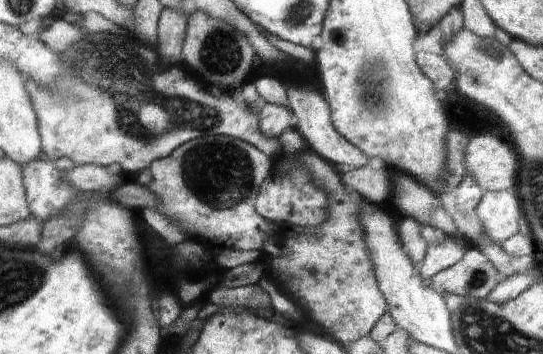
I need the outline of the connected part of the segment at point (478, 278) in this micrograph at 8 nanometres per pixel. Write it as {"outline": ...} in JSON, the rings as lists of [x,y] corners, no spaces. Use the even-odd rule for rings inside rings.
{"outline":[[[473,244],[454,265],[435,273],[430,279],[430,285],[439,294],[451,293],[476,299],[485,299],[503,280],[495,265]]]}

